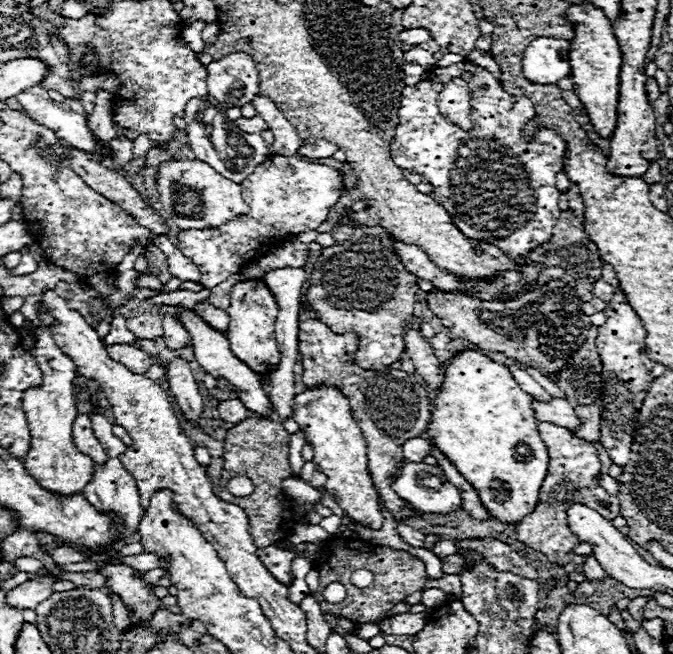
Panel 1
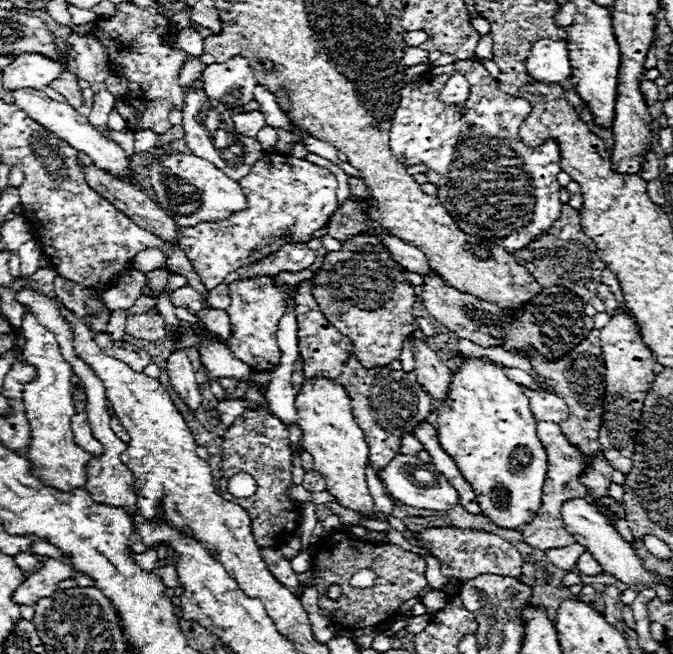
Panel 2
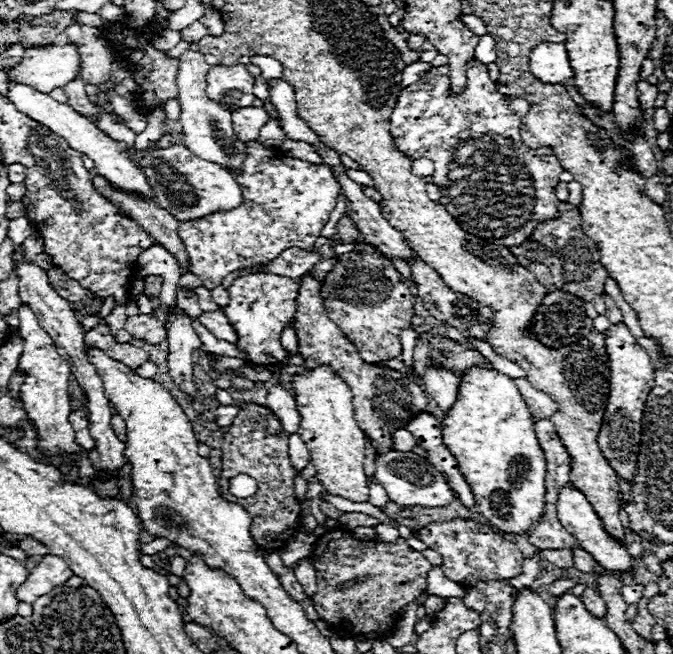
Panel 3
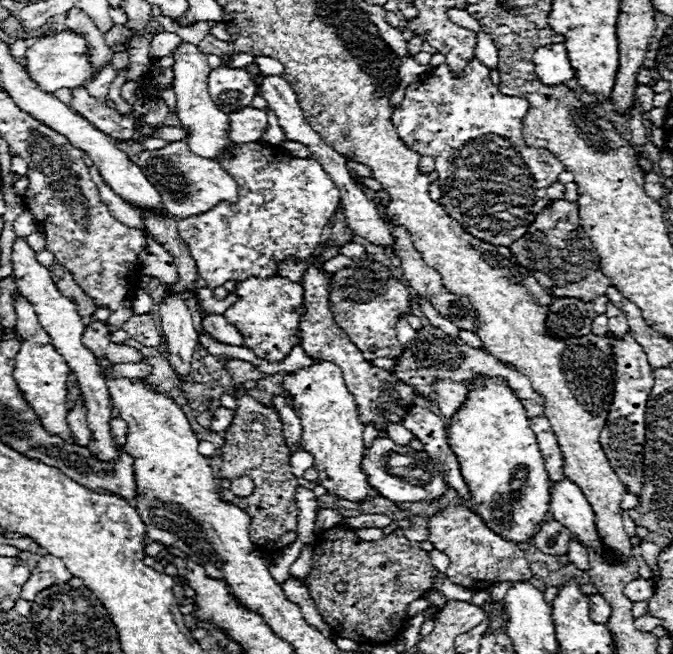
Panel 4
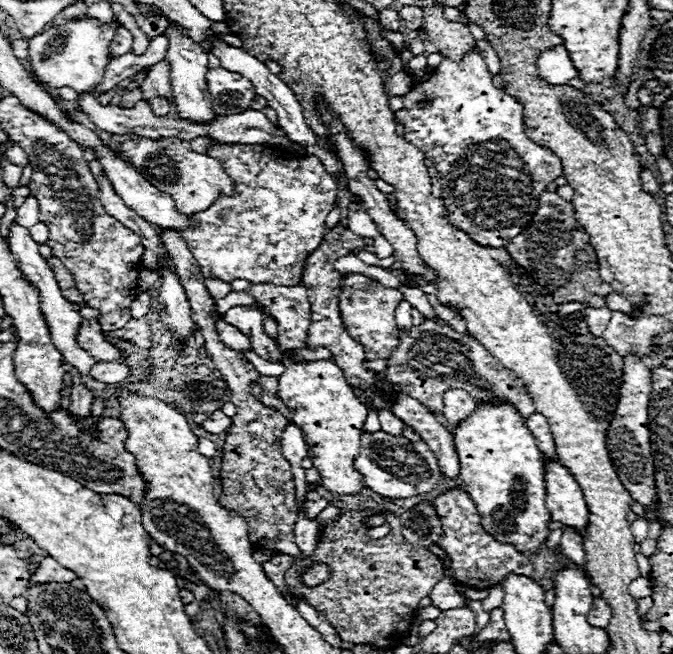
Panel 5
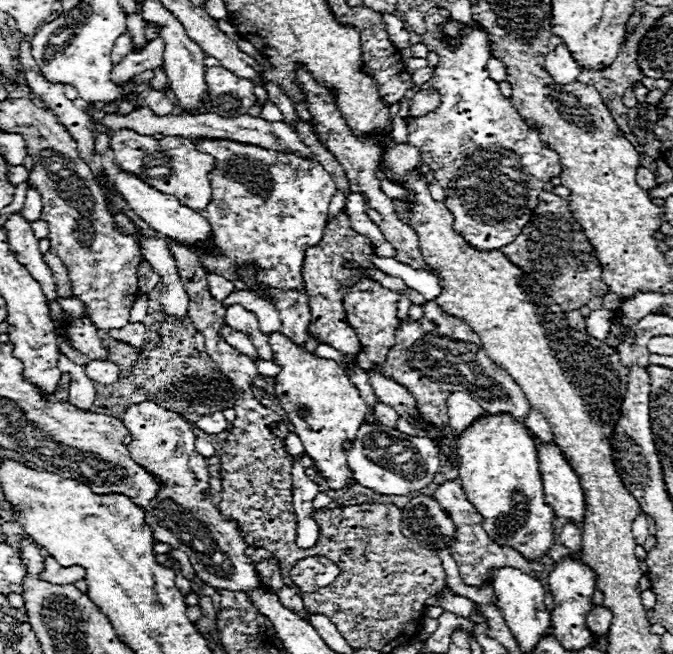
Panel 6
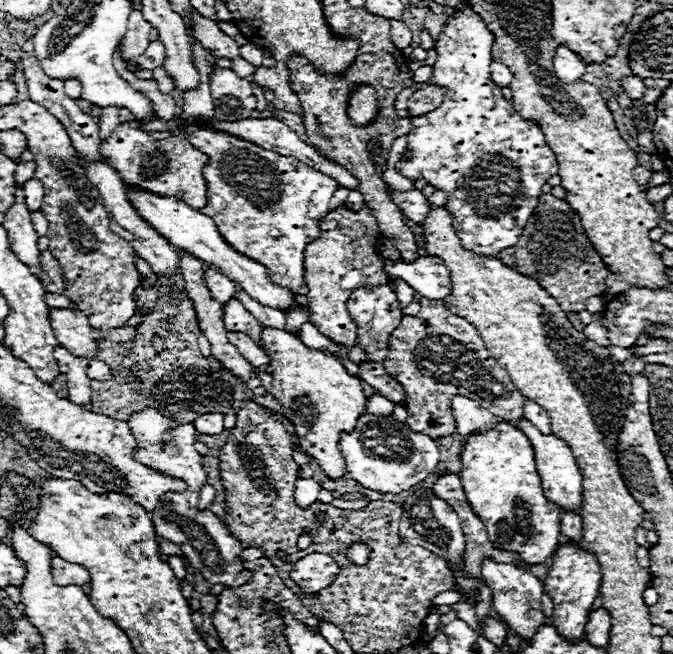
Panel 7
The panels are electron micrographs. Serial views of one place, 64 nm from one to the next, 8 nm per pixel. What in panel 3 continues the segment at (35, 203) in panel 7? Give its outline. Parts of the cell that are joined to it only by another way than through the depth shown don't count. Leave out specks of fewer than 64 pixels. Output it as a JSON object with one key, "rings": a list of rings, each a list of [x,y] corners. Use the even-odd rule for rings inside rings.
{"rings":[[[20,216],[20,218],[14,218],[10,220],[8,224],[8,238],[12,240],[14,248],[18,248],[28,236],[32,236],[36,230],[32,226],[32,222],[28,220],[28,216]]]}

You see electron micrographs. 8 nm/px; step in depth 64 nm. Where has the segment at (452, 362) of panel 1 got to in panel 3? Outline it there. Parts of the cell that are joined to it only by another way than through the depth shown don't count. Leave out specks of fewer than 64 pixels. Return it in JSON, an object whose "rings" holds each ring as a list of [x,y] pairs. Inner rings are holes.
{"rings":[[[472,366],[466,374],[460,376],[460,398],[456,398],[456,404],[452,404],[452,408],[444,414],[442,426],[444,446],[456,456],[460,470],[464,472],[464,478],[474,492],[478,512],[502,532],[526,534],[544,512],[546,458],[534,434],[532,414],[528,412],[526,402],[520,398],[514,380],[496,370]]]}

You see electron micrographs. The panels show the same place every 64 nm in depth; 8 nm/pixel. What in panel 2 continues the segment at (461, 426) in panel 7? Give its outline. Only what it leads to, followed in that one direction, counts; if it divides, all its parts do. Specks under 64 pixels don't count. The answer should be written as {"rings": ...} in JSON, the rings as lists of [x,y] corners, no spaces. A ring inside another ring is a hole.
{"rings":[[[414,338],[414,364],[416,364],[416,380],[426,388],[426,392],[436,398],[444,400],[450,384],[450,368],[438,358],[438,354],[422,340]]]}

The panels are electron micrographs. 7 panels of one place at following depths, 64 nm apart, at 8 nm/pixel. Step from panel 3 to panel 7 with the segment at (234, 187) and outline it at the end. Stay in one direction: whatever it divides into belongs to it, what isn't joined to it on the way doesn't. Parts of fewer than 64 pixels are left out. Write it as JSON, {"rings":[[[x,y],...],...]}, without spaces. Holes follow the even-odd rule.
{"rings":[[[120,124],[110,138],[100,144],[100,152],[104,158],[108,158],[110,166],[118,170],[126,184],[136,184],[144,190],[148,188],[160,196],[174,196],[192,208],[204,208],[208,202],[208,186],[202,176],[208,156],[198,152],[184,136],[154,140],[150,134],[136,130],[130,124]]]}

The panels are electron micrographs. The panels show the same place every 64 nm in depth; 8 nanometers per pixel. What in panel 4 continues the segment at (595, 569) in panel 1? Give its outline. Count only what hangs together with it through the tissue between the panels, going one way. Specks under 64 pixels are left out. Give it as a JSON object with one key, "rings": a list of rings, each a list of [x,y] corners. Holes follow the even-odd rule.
{"rings":[[[572,538],[570,544],[568,544],[568,556],[570,556],[570,562],[572,562],[578,570],[588,570],[588,568],[590,568],[588,550],[586,550],[576,538]]]}

